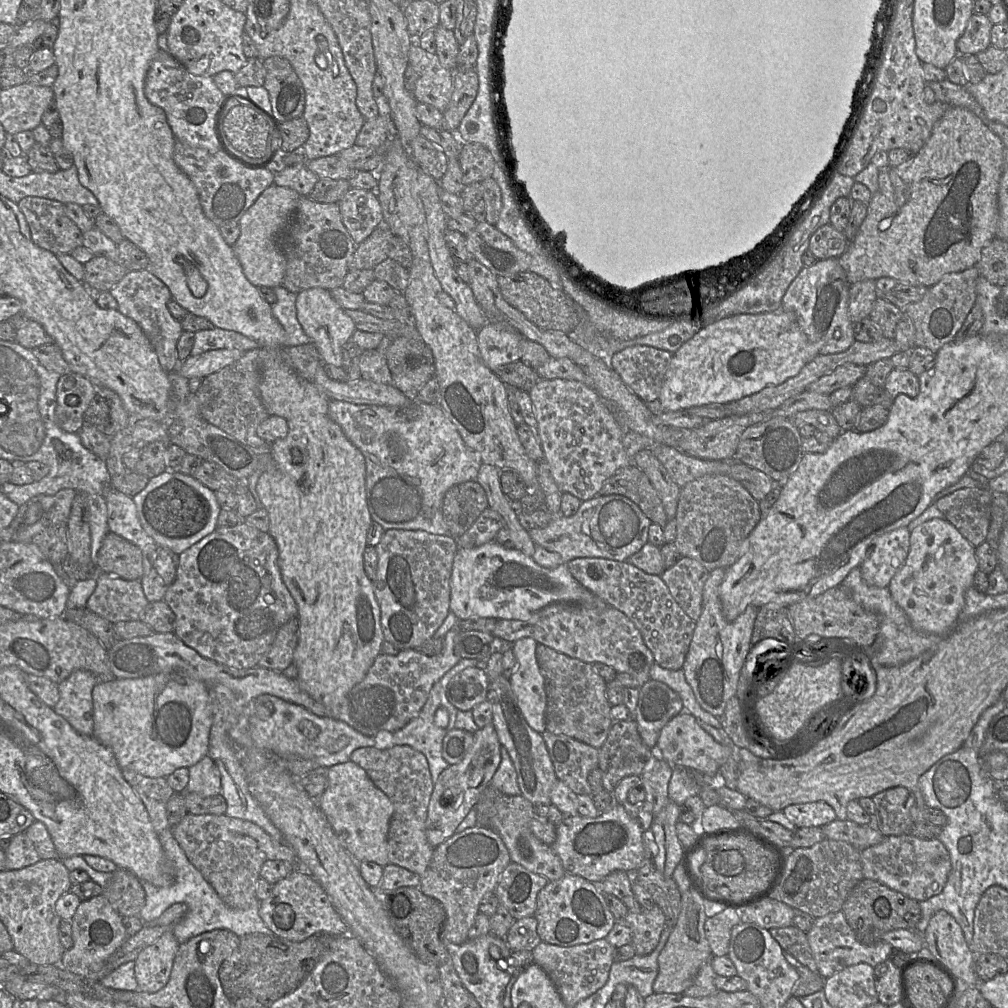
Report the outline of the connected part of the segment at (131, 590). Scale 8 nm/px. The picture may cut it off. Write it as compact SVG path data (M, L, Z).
M98 573L96 587L86 603L86 608L112 624L123 621L140 620L149 604L140 580L124 580L106 573Z

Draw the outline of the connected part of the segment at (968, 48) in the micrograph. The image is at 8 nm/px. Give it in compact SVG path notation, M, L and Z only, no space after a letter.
M973 14L957 41L958 55L977 55L991 46L993 23L988 15Z

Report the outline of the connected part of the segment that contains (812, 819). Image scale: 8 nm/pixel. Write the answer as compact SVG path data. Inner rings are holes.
M824 801L792 804L782 812L797 828L823 827L837 819L834 809Z

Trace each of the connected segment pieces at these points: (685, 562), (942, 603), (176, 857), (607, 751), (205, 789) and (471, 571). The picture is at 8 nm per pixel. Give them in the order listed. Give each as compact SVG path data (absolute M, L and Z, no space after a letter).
M682 556L661 575L673 598L694 621L702 612L703 588L709 573L697 560Z
M934 518L911 532L908 556L888 588L916 631L948 636L958 627L965 592L978 570L975 547L948 520Z
M171 825L169 828L162 830L158 836L164 851L166 863L173 872L173 882L166 887L157 887L149 882L141 882L146 893L146 903L139 917L144 925L158 919L174 904L184 903L188 906L187 914L172 926L172 932L180 944L189 941L195 936L217 929L229 930L239 937L253 933L276 936L260 917L259 900L247 910L231 908L222 901L211 884L207 882L199 870L190 863L186 854L173 836Z
M633 718L614 721L604 744L599 750L599 768L602 771L603 788L613 792L617 784L627 776L641 776L654 758L654 752L642 740Z
M208 755L188 769L189 783L186 792L196 793L202 797L221 794L221 774L215 762Z
M496 541L476 548L458 549L453 561L450 589L450 611L459 620L471 617L527 620L552 603L604 602L572 576L567 564L548 569L521 551L506 549Z

